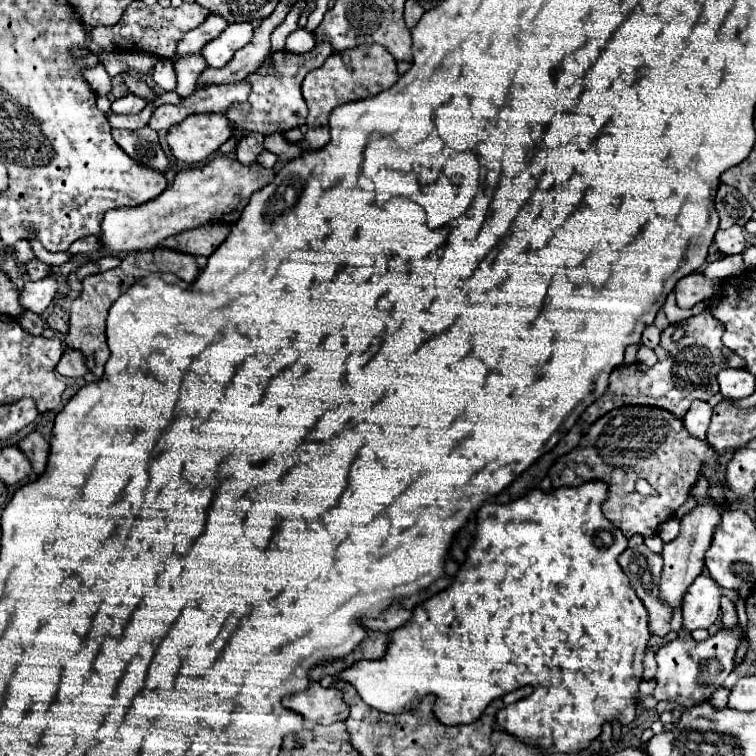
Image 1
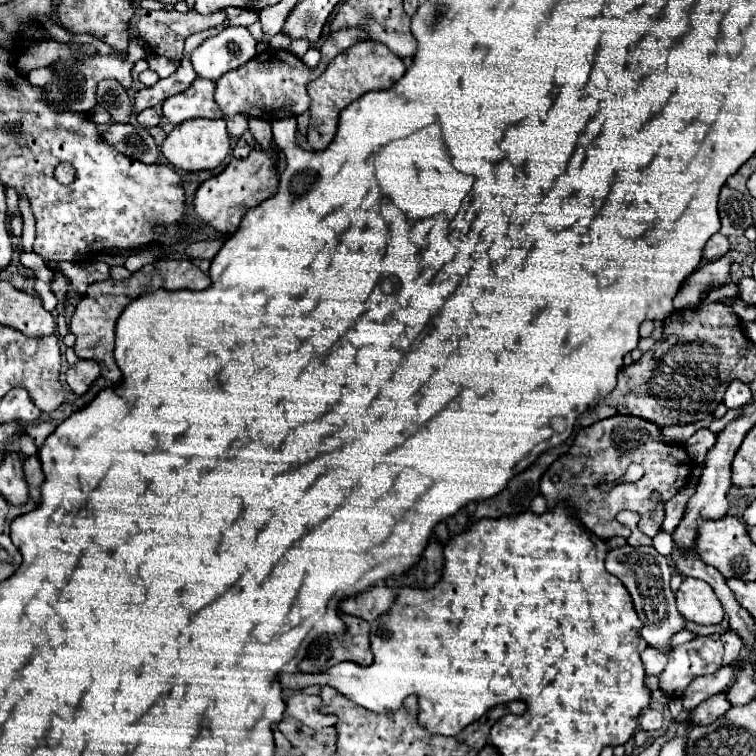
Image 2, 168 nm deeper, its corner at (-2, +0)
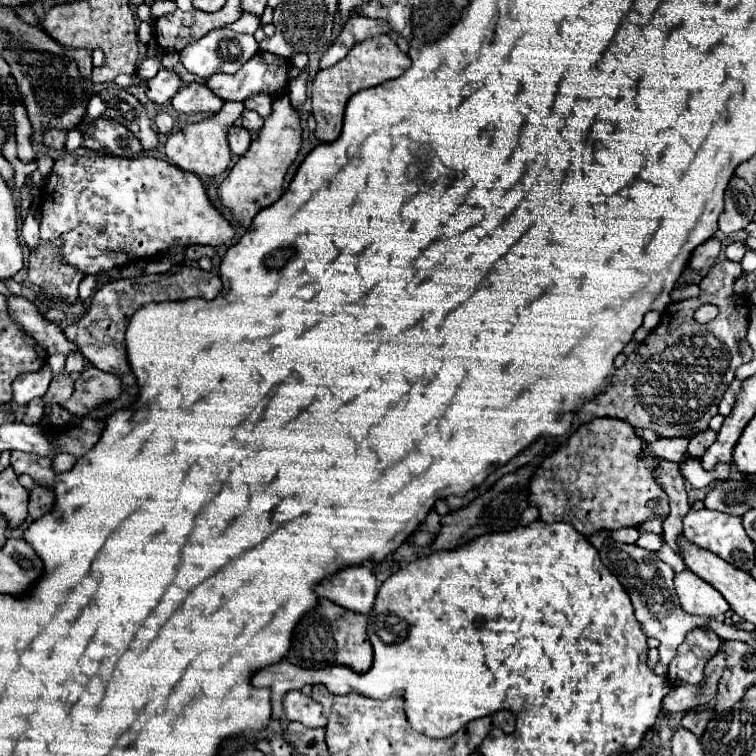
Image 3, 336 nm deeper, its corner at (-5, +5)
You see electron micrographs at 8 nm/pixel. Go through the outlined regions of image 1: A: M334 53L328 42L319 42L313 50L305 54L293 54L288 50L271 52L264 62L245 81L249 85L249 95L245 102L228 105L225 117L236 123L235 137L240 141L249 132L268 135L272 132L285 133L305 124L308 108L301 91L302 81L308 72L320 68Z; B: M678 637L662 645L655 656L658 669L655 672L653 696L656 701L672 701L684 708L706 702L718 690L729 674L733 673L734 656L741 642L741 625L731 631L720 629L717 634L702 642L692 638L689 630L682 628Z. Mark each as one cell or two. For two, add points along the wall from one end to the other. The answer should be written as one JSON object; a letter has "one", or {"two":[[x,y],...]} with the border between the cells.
{"A":"one","B":"one"}

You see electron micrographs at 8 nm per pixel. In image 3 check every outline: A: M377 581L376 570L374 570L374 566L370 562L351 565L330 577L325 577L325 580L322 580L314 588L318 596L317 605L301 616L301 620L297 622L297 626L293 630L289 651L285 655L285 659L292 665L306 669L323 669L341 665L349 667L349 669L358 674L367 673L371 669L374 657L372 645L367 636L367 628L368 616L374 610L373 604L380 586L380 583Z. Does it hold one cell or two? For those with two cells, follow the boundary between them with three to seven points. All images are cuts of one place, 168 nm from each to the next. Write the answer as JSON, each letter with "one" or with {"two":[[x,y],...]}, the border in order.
{"A":{"two":[[318,597],[328,598],[336,604],[361,612],[367,616]]}}

